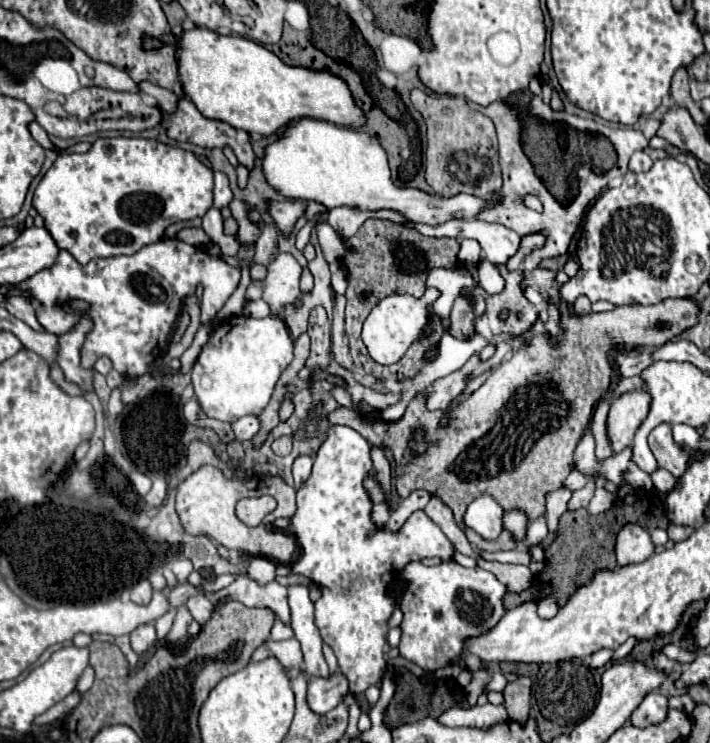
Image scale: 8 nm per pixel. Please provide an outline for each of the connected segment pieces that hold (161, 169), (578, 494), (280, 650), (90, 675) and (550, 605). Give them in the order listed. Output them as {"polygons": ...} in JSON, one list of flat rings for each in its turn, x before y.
{"polygons":[[[116,137,116,139,98,139,92,149,88,153,62,153,58,155,58,159,54,161,54,165,48,169,48,173,42,177,40,185,36,187,36,211,44,217,44,225,50,231,50,235,56,239,56,245,60,249,66,249,72,253,72,257,78,263,88,263,96,257,116,257,116,255,134,255,136,251,140,251,142,247,156,243,164,237,164,229,176,221,188,221,194,217,202,217,210,207,212,207,212,171,208,167,204,167,194,153,178,149,178,147,170,147,164,143,158,143,154,139,126,139,126,137]],[[590,477,582,489,574,491,574,497,572,497,568,509,586,508,590,497,594,496,594,487,596,487,596,477]],[[288,639,288,641,264,641,252,655,252,661,264,661,266,657,276,657,284,671,300,671,302,669,302,651,298,639]],[[86,667,84,673,80,675,78,683,76,683,76,691,78,693,86,693,92,687,92,681,94,681,94,671,92,671,92,667]],[[546,595,544,599,538,601,538,615,542,619,552,619,558,613,558,609,560,607,558,607,558,601,556,601,554,595]]]}

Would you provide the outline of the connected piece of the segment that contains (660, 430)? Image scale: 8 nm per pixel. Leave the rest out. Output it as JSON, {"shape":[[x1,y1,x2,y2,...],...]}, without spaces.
{"shape":[[662,423,662,425,654,427,648,435,648,445,660,467,670,471,674,477,684,475,684,471,688,467,690,451,688,449,680,451,680,445,670,435,670,425]]}

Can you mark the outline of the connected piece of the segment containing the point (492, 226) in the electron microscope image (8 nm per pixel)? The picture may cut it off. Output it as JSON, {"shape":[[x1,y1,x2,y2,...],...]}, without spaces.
{"shape":[[450,219,442,225,408,225,430,237,464,237,476,239,484,257,496,265,506,265,508,257,518,251,520,235,500,223,486,223,478,219]]}

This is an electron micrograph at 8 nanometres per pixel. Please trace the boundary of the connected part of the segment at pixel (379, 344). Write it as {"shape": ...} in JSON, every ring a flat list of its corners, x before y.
{"shape":[[426,289,426,293,416,299,412,295,390,295,386,299,382,299,372,313,366,317,364,327,362,327,362,341,368,347,370,357,376,363,382,365,392,365,398,359,402,359,402,355,408,351,408,347,420,339,426,323,428,323,428,315,426,315,426,305,434,303,438,297,436,289]]}

